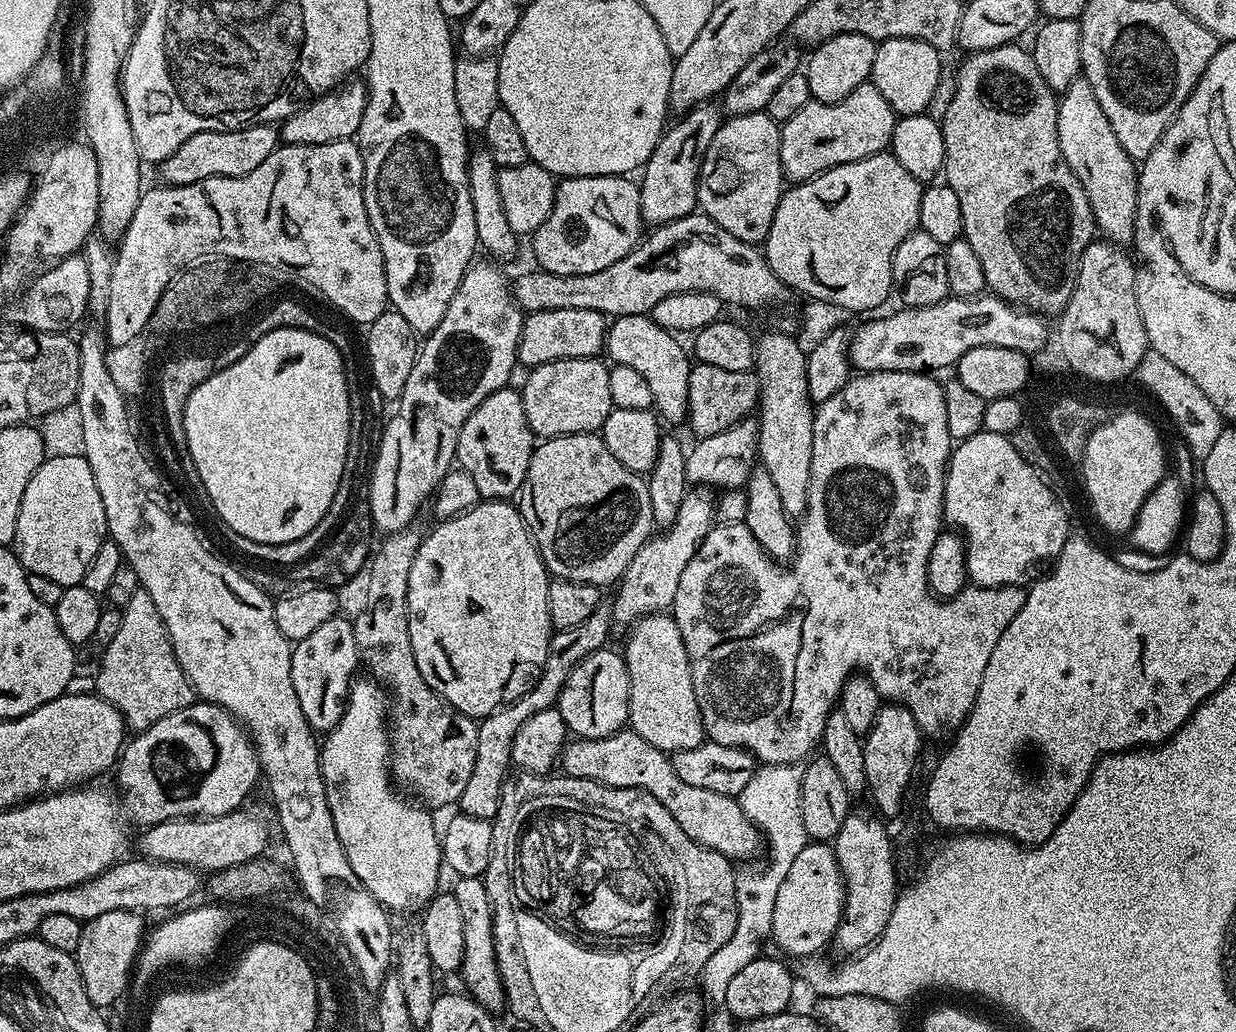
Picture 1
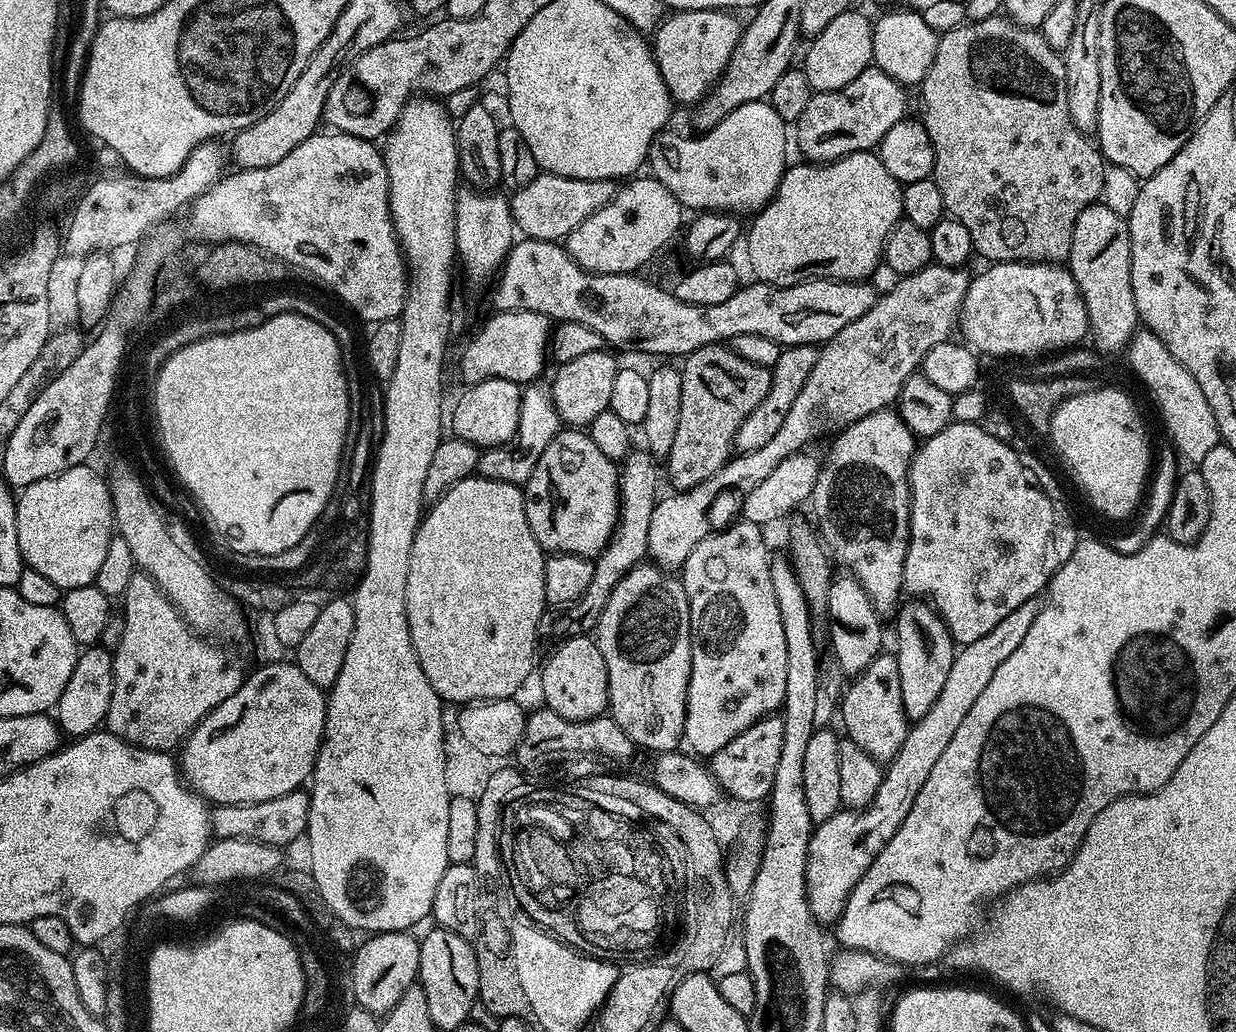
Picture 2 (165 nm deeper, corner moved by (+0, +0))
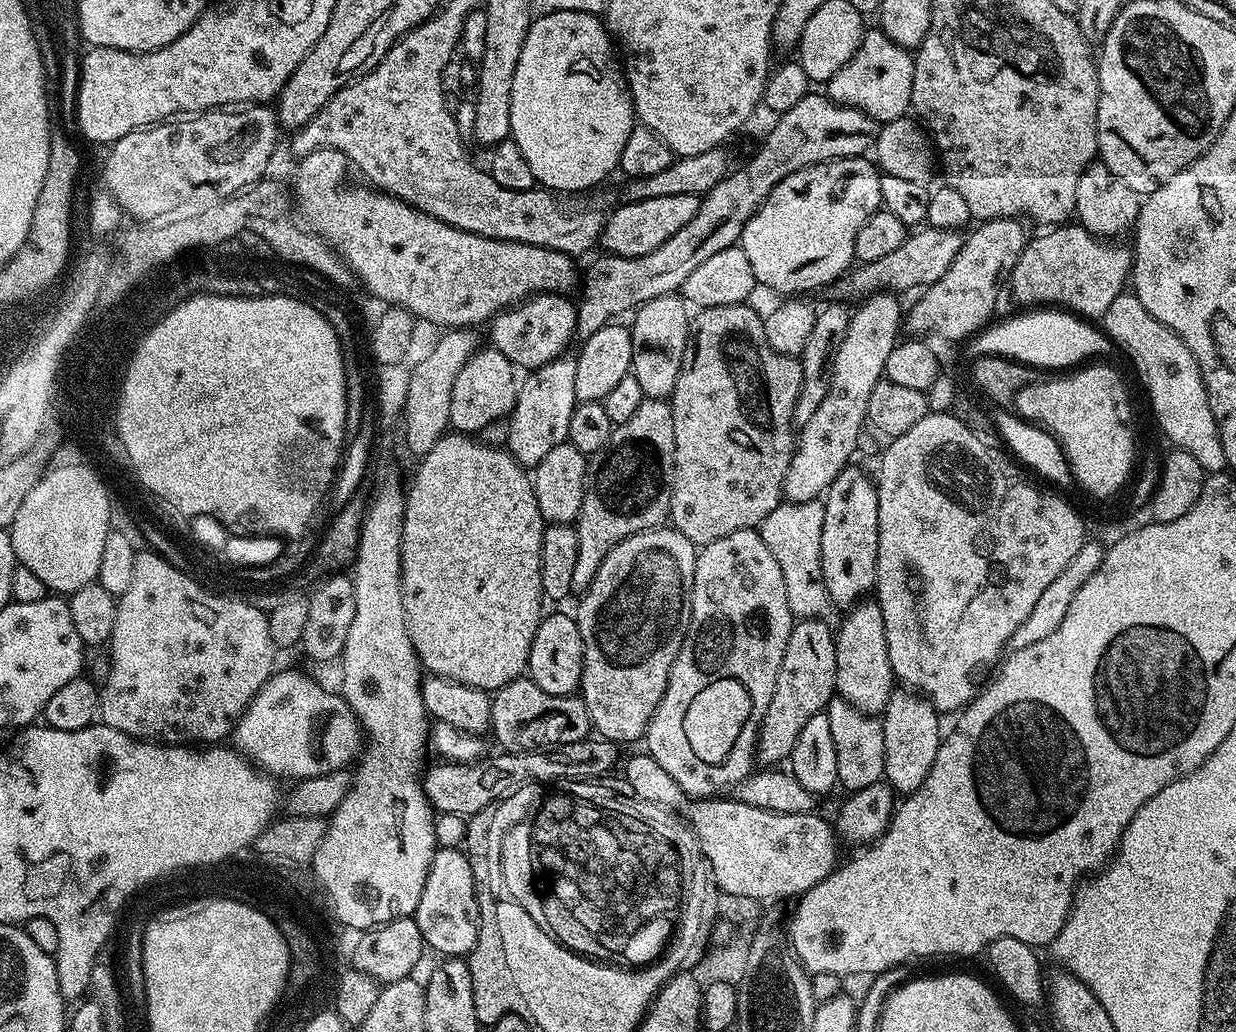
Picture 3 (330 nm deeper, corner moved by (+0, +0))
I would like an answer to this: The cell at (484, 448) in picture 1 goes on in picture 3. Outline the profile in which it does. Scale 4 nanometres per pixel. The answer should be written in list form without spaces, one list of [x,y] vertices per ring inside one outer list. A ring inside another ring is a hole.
[[[488,346],[478,350],[462,366],[458,378],[454,378],[454,390],[450,390],[449,425],[460,434],[478,434],[482,426],[505,419],[516,402],[518,372],[506,357]],[[517,375],[517,376],[516,376]]]

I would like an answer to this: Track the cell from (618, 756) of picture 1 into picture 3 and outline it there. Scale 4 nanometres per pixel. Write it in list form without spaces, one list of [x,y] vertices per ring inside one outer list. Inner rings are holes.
[[[521,678],[506,686],[495,689],[492,697],[491,735],[496,735],[499,746],[505,752],[539,752],[551,749],[553,746],[563,746],[570,742],[589,739],[593,731],[592,719],[586,710],[586,702],[579,695],[559,696],[546,694],[542,686],[538,686],[531,678]]]

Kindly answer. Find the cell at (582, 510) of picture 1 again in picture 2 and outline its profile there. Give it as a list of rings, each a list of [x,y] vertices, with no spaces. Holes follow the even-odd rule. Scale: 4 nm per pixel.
[[[561,430],[543,451],[522,491],[526,522],[548,554],[565,552],[594,558],[608,545],[620,521],[617,461],[606,458],[584,430]]]

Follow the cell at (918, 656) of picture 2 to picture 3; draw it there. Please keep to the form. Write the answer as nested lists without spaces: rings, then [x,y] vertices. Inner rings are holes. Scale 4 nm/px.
[[[896,690],[882,713],[884,722],[884,741],[886,742],[886,754],[884,755],[884,780],[897,793],[911,794],[926,782],[926,776],[934,766],[934,758],[938,754],[942,743],[942,731],[940,732],[941,713],[937,711],[935,704],[927,696],[915,690]]]

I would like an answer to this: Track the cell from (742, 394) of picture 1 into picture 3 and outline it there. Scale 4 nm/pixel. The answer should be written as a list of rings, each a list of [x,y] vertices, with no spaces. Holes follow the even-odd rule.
[[[745,302],[730,306],[701,308],[691,317],[688,326],[688,341],[682,358],[682,370],[678,370],[678,382],[670,397],[672,417],[674,418],[674,482],[672,483],[668,514],[671,527],[686,538],[690,538],[690,542],[697,546],[718,542],[718,538],[726,538],[726,534],[734,534],[738,530],[759,529],[763,519],[780,506],[784,500],[786,470],[790,470],[792,456],[796,453],[798,436],[794,431],[792,415],[804,381],[802,366],[797,357],[778,354],[778,350],[774,350],[774,346],[770,346],[764,329],[764,316],[761,313],[756,313],[750,305],[751,303]]]

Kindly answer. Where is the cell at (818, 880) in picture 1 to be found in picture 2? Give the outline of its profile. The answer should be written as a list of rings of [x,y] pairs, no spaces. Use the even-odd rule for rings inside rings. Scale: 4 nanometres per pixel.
[[[1039,599],[1022,602],[1022,606],[1006,614],[990,634],[982,634],[978,642],[963,645],[950,666],[942,694],[938,694],[934,706],[909,727],[902,750],[898,750],[896,759],[884,768],[884,781],[878,786],[878,794],[874,794],[871,804],[859,810],[838,811],[813,827],[806,854],[806,898],[817,924],[832,926],[840,919],[854,886],[858,886],[862,874],[866,874],[882,846],[894,838],[898,826],[906,822],[906,814],[910,814],[910,806],[914,806],[914,798],[918,798],[918,790],[922,790],[930,769],[945,752],[958,726],[962,726],[962,718],[970,714],[970,706],[974,706],[990,678],[994,678],[994,670],[1022,646],[1022,638],[1026,638],[1034,618],[1038,618],[1040,606]]]

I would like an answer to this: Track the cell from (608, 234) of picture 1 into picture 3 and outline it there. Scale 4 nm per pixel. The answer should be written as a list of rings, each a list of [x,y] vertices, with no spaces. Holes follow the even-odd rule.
[[[673,194],[670,197],[646,198],[645,201],[634,201],[632,203],[621,203],[621,208],[616,208],[604,221],[604,231],[602,233],[602,248],[605,253],[613,256],[636,256],[649,254],[658,246],[662,246],[668,238],[674,237],[682,226],[686,226],[690,222],[690,218],[694,218],[695,212],[698,210],[701,202],[699,195],[692,194]]]

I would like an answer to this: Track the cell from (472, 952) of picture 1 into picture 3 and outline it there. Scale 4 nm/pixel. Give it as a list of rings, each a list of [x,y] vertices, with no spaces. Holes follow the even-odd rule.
[[[437,847],[426,874],[426,886],[422,886],[422,898],[414,913],[418,930],[425,945],[444,958],[464,958],[471,952],[479,937],[482,919],[475,878],[467,855],[460,848]]]

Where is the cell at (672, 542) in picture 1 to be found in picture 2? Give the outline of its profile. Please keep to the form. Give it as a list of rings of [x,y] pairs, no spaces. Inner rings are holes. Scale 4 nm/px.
[[[930,263],[922,270],[912,272],[909,276],[901,276],[896,285],[888,293],[881,295],[858,318],[858,322],[850,322],[834,338],[830,338],[819,349],[818,362],[814,370],[810,370],[810,378],[806,378],[806,386],[802,386],[798,398],[794,398],[794,406],[790,406],[790,414],[786,414],[786,422],[782,422],[778,434],[766,442],[758,451],[751,454],[736,454],[729,459],[727,464],[718,470],[706,482],[694,486],[685,492],[673,491],[672,496],[661,495],[654,506],[654,514],[650,516],[650,542],[648,543],[648,556],[654,561],[657,568],[665,570],[683,569],[686,558],[713,531],[712,511],[720,508],[727,502],[727,492],[737,492],[741,497],[750,494],[762,478],[770,478],[778,462],[790,458],[794,453],[807,449],[808,443],[816,439],[822,432],[829,428],[841,430],[859,419],[866,418],[876,411],[882,411],[895,405],[900,399],[900,391],[906,378],[917,375],[918,369],[923,365],[926,354],[934,350],[934,346],[945,343],[951,332],[957,331],[960,323],[960,307],[966,298],[968,290],[969,273],[964,268],[951,268],[938,263]]]

